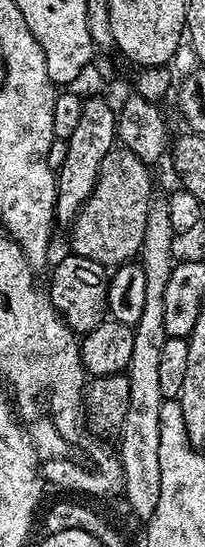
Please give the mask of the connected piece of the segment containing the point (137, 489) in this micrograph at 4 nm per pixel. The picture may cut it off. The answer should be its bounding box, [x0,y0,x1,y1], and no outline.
[118,199,176,522]

